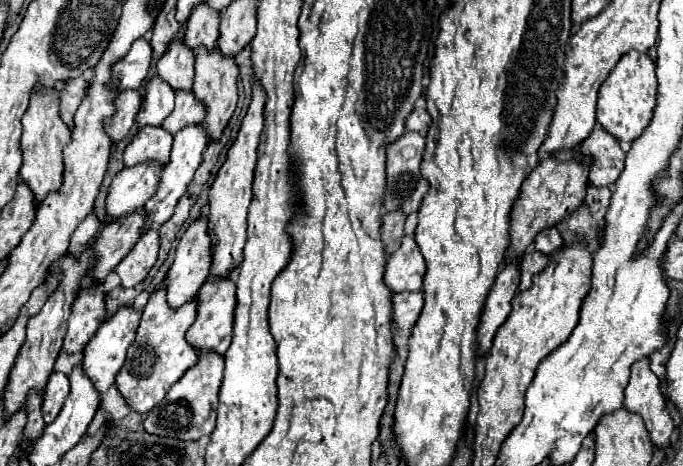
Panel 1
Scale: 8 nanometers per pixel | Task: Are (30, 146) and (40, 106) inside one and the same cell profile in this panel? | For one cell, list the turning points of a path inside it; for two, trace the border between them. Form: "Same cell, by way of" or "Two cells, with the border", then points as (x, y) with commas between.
Same cell, by way of (36, 126)

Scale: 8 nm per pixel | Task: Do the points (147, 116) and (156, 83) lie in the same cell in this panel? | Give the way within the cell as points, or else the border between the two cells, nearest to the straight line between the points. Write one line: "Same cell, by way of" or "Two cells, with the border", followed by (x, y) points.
Same cell, by way of (154, 102)

